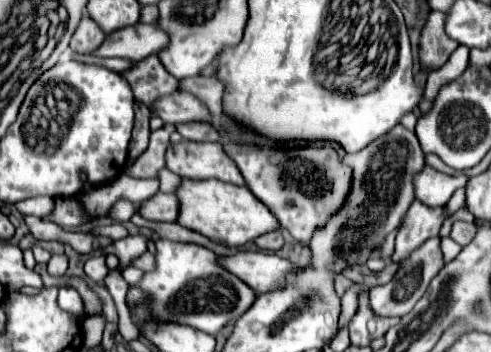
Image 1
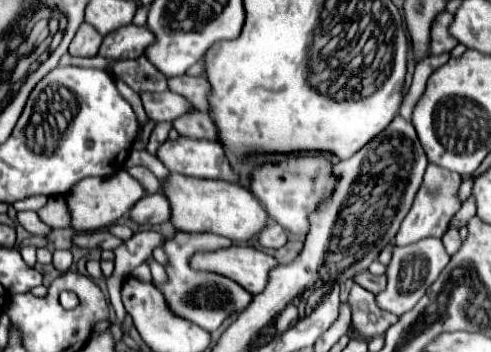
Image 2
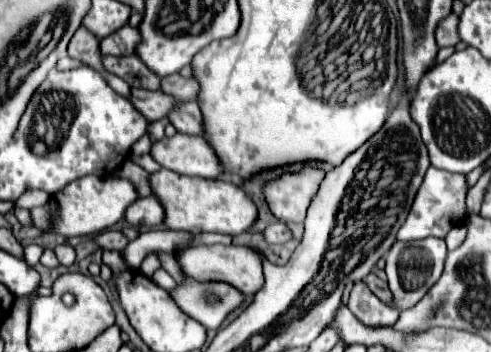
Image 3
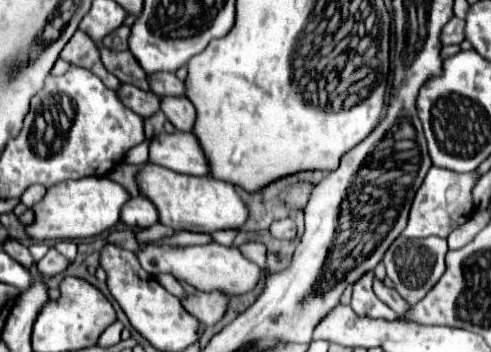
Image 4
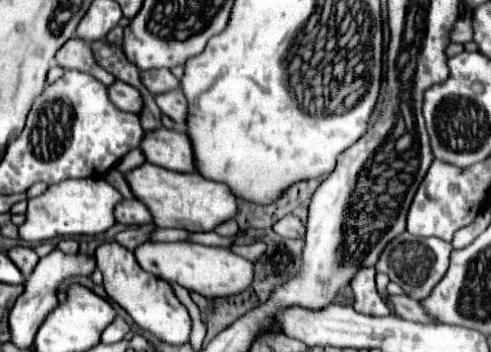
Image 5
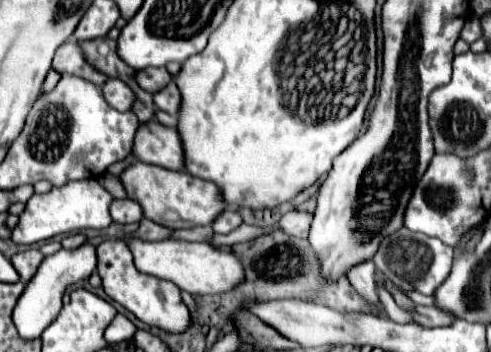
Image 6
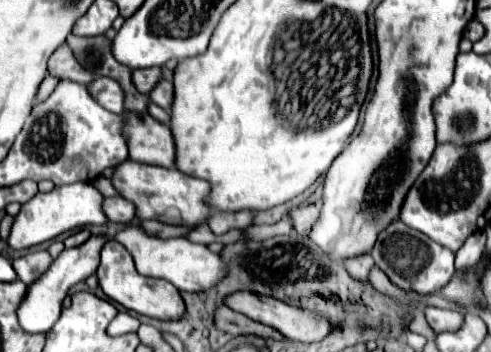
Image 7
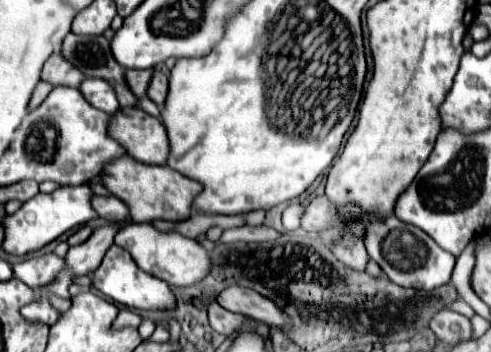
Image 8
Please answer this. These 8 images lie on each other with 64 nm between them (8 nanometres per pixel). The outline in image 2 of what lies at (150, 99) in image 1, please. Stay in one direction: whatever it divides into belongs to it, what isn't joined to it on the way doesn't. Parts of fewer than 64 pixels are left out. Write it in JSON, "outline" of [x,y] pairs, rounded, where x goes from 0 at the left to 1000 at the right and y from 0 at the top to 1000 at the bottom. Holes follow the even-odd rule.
{"outline":[[[293,159],[277,170],[224,170],[216,199],[236,210],[240,227],[253,227],[275,261],[336,261],[342,256],[338,216],[322,205]]]}

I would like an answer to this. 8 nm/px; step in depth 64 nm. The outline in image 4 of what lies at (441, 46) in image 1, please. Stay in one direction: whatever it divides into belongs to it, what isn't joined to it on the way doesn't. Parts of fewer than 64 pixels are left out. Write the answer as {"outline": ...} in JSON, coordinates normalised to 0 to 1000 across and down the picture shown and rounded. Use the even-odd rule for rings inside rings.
{"outline":[[[925,45],[900,85],[900,125],[937,125],[945,108],[945,57]]]}

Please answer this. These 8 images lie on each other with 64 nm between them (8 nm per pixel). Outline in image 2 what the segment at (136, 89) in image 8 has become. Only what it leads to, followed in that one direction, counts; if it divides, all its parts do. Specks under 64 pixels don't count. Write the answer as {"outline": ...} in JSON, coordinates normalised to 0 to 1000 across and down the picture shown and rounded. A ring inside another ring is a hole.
{"outline":[[[387,216],[342,222],[342,256],[375,273],[403,313],[424,318],[424,256],[428,256],[428,239],[424,239],[424,227],[415,216],[403,216],[403,222],[387,222]]]}

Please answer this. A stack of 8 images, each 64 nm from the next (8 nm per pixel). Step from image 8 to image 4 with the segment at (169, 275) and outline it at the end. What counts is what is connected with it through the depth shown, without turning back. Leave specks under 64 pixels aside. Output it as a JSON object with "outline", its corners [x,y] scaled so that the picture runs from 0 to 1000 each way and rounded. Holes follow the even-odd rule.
{"outline":[[[293,693],[281,716],[281,739],[289,761],[318,784],[318,778],[346,778],[367,801],[387,807],[411,830],[456,830],[473,835],[501,835],[509,830],[530,795],[530,761],[497,733],[485,705],[452,699],[452,693],[420,693],[420,699],[342,699],[342,693]]]}

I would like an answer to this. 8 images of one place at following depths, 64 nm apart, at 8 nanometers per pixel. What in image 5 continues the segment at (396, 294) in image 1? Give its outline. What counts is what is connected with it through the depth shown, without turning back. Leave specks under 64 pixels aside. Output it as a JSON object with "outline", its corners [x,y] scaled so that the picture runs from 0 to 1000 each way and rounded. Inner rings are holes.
{"outline":[[[819,659],[819,670],[807,670],[786,693],[766,756],[774,773],[790,778],[798,801],[819,813],[835,847],[864,852],[876,841],[880,818],[904,790],[904,773],[912,767],[916,716],[921,716],[921,693],[896,676],[864,676],[864,670],[855,676],[855,670],[839,670],[835,659]]]}

